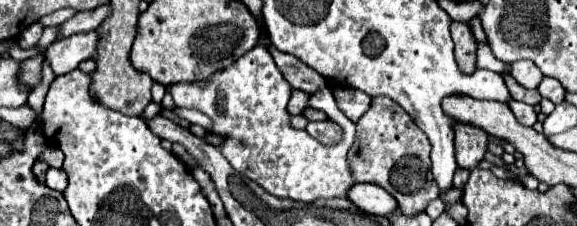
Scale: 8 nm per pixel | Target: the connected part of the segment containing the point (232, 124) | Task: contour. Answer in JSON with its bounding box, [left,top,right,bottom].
[170,44,356,202]

